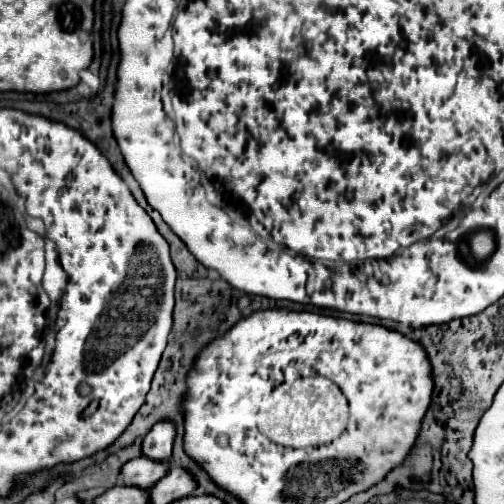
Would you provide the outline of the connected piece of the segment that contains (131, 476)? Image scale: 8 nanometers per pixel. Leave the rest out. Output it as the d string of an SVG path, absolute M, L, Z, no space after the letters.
M138 457L128 461L122 469L122 481L126 485L134 485L134 487L142 487L142 489L150 489L156 481L160 481L170 469L168 461L152 461L148 457Z

